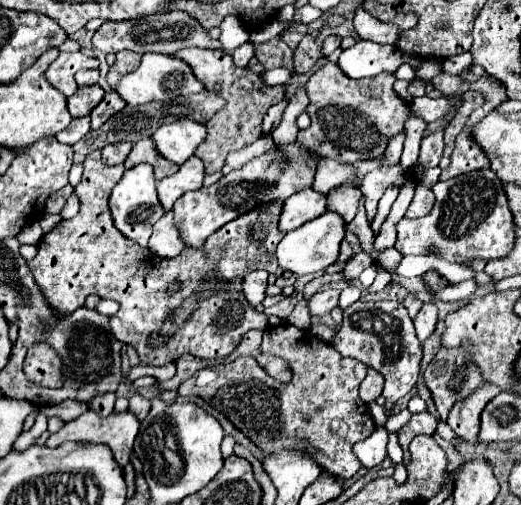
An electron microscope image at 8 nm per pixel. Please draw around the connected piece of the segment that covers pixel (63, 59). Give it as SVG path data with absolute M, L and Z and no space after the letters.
M62 52L46 70L46 80L68 98L76 92L74 74L82 68L98 68L98 60L82 52Z

